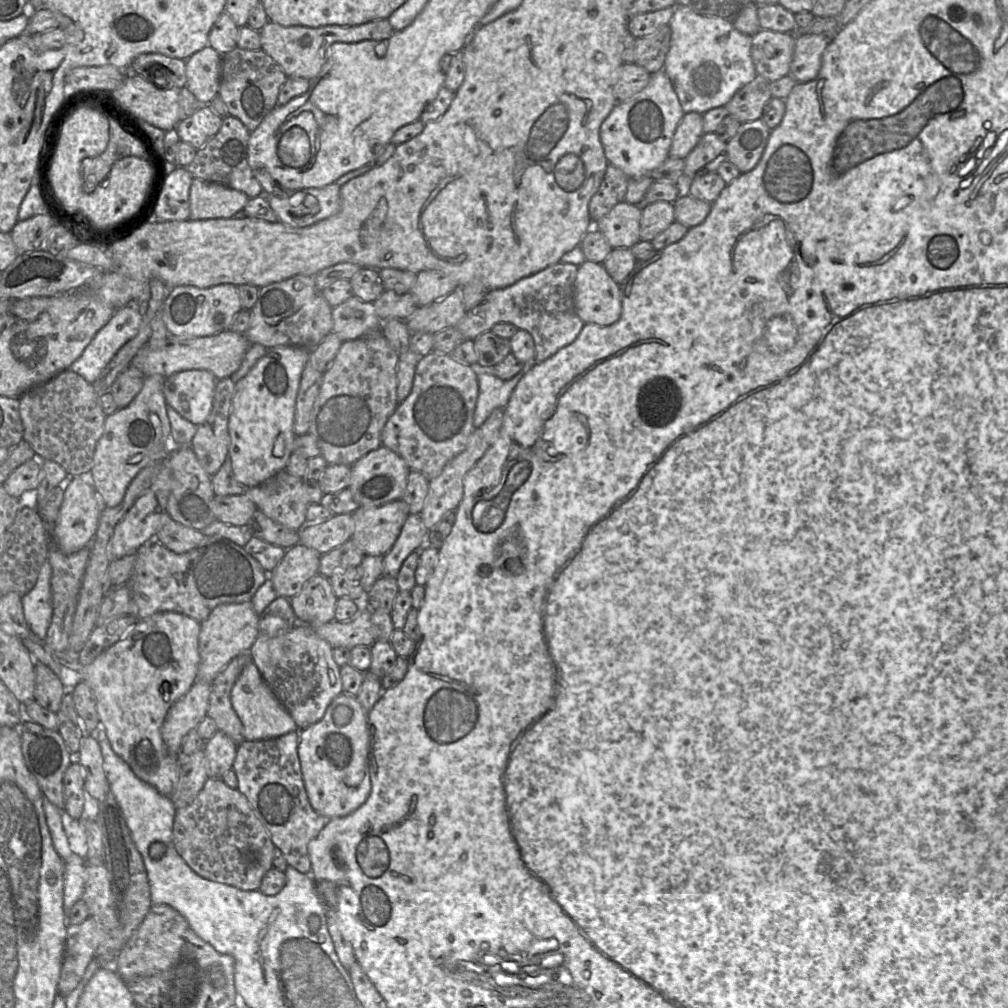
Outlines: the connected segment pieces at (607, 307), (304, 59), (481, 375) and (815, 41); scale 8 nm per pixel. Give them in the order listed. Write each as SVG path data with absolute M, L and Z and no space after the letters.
M585 260L574 281L574 307L584 323L610 325L621 316L620 286L602 263Z
M379 19L355 26L326 25L318 28L282 26L268 21L259 31L261 49L272 57L289 78L313 80L326 62L326 50L335 42L358 43L363 40L382 41L393 34L388 19Z
M474 366L478 379L478 398L474 410L475 428L481 426L494 409L504 409L518 382L526 373L503 380L493 374L492 368Z
M795 30L796 39L789 76L796 83L816 78L821 67L822 54L831 37L822 34L803 34Z

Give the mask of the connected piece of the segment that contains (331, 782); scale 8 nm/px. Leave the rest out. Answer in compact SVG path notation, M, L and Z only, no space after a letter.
M342 692L331 701L322 719L298 731L298 756L312 808L326 819L351 814L371 791L367 712L356 696Z

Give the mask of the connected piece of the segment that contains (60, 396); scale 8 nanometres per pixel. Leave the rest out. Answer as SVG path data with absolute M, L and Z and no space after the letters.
M68 368L19 397L23 440L35 451L37 459L58 463L69 476L90 474L96 443L103 433L107 417L99 396L92 383Z

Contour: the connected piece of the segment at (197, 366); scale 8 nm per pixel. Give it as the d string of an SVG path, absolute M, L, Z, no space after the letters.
M229 329L203 337L179 337L168 334L165 347L151 350L145 345L133 357L130 365L139 369L145 377L161 375L167 378L185 370L207 370L220 380L230 377L239 369L250 345L245 333L237 333Z

